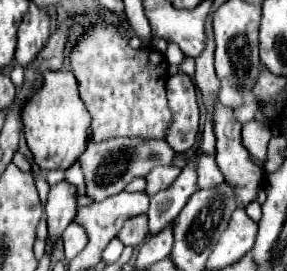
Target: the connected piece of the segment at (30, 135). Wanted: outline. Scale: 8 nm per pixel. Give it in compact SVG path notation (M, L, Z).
M47 71L43 75L45 83L39 93L31 97L31 101L23 109L23 125L25 125L25 139L27 147L33 153L35 163L45 169L69 169L87 147L89 133L91 133L91 115L79 99L77 79L71 71Z

